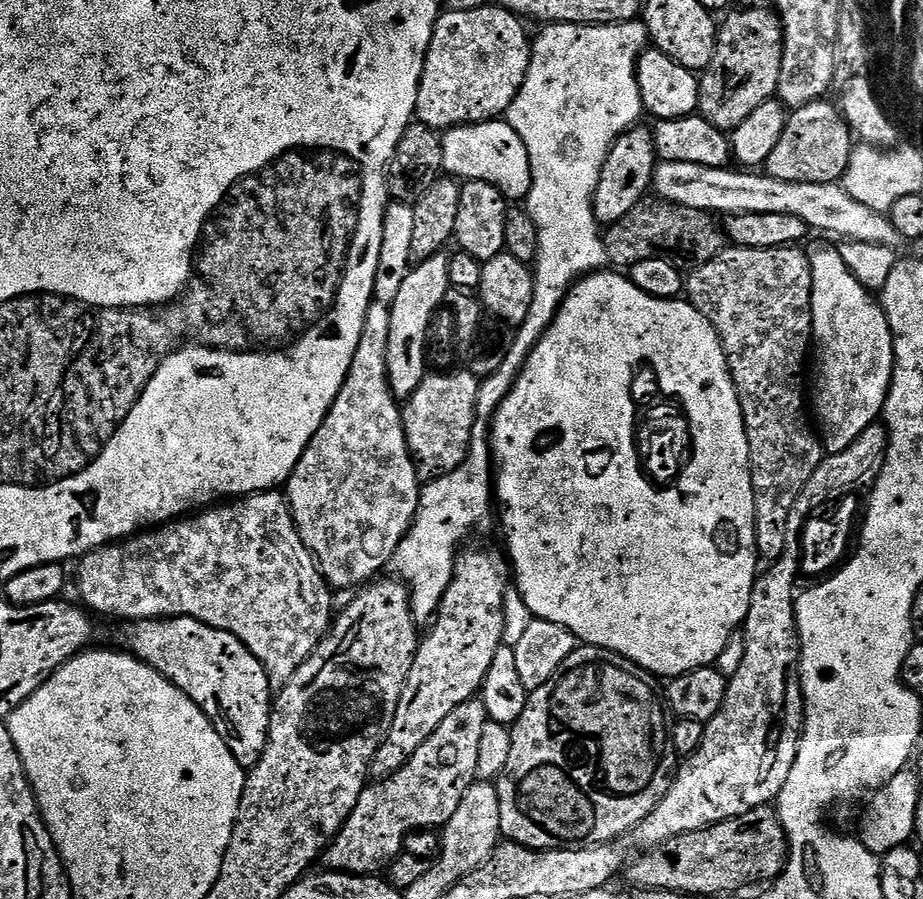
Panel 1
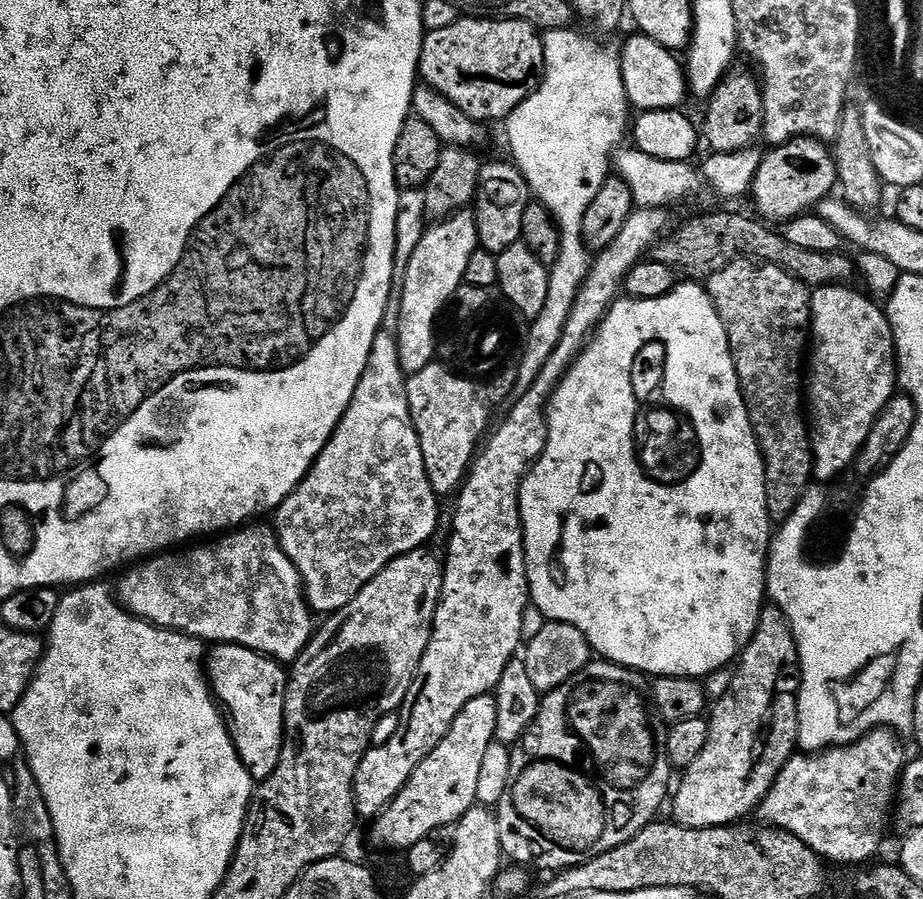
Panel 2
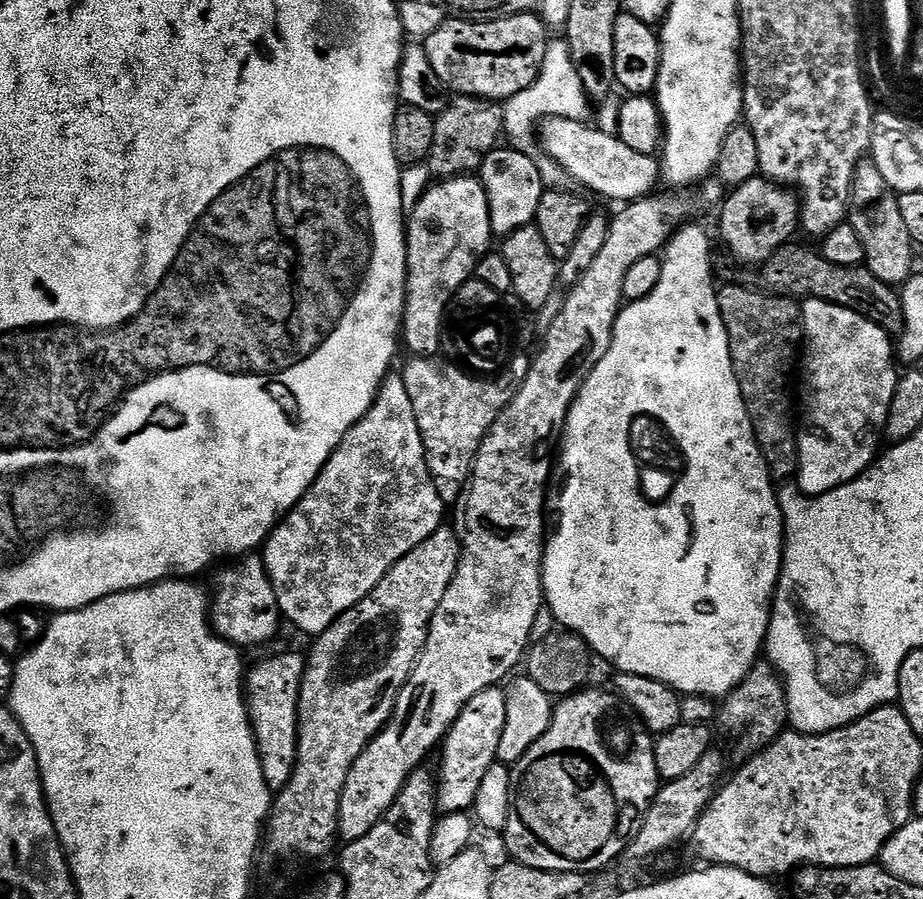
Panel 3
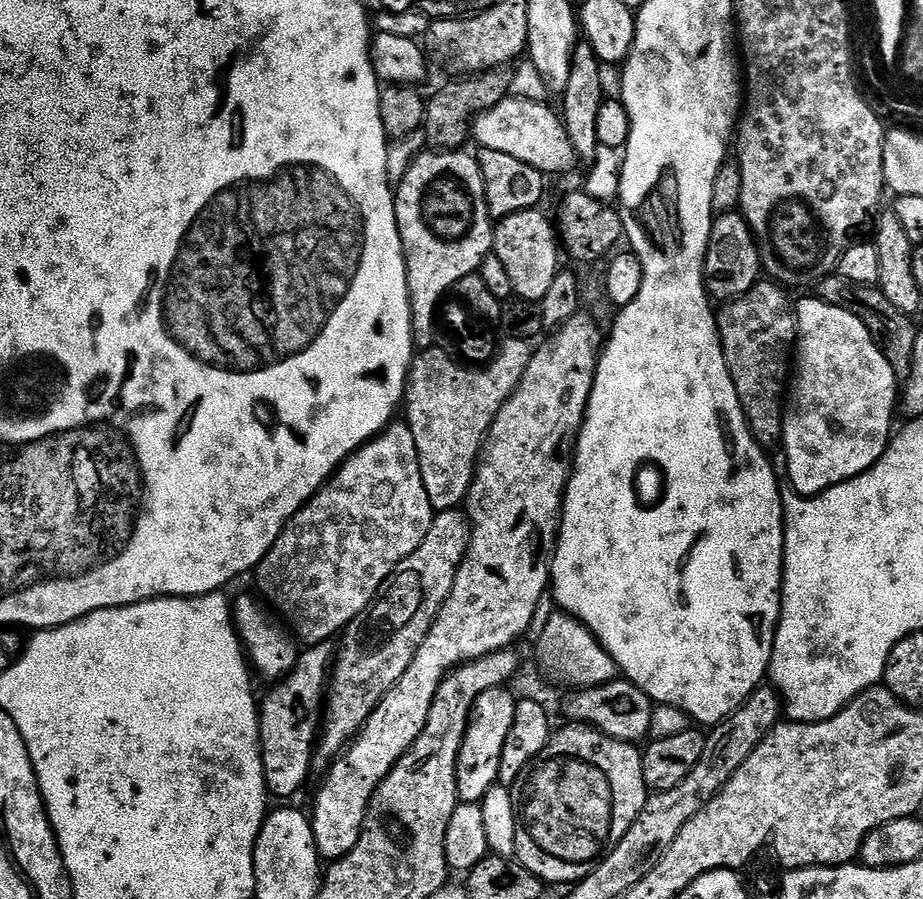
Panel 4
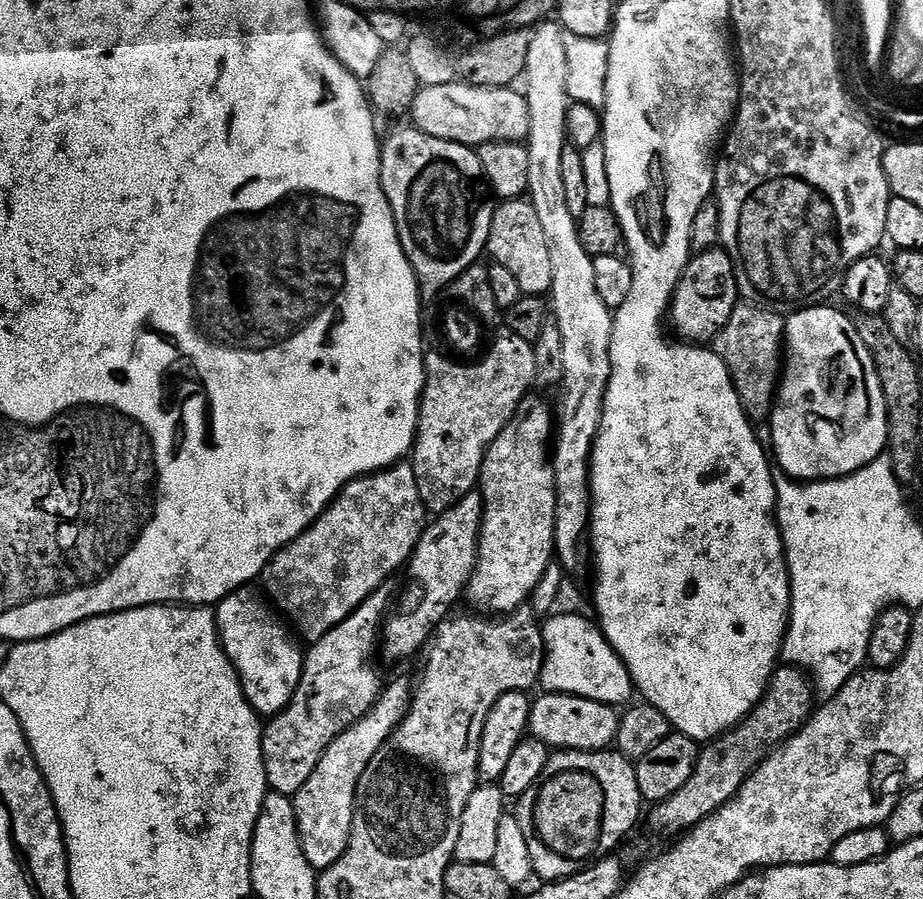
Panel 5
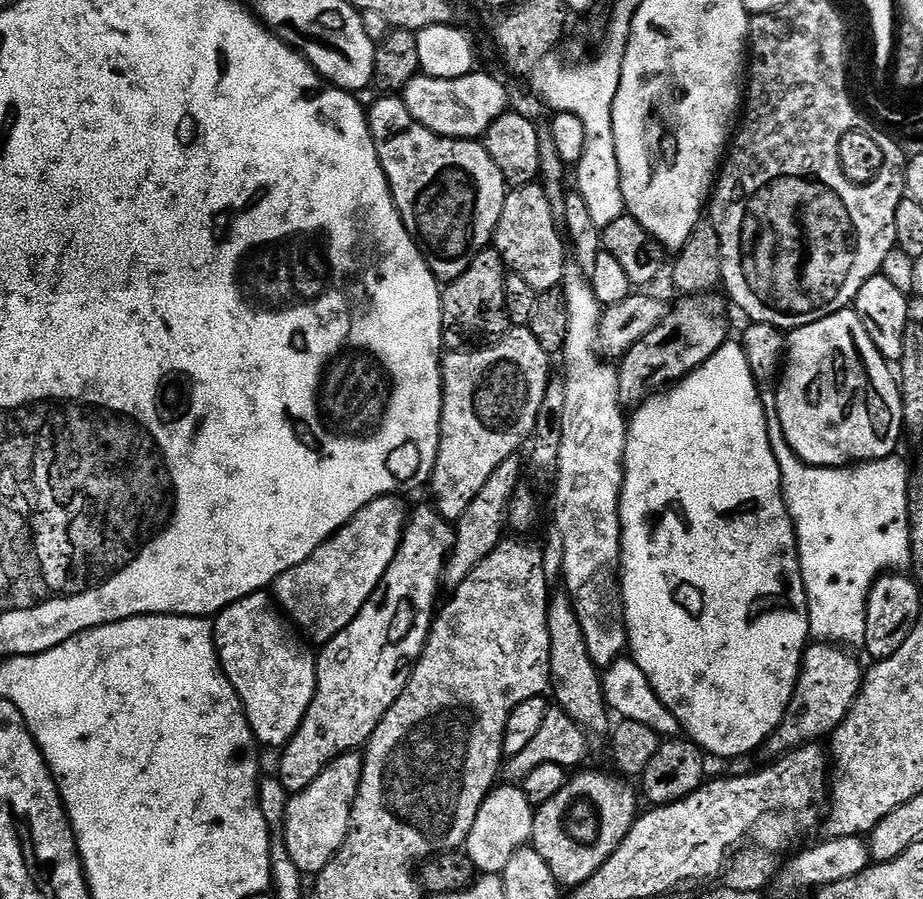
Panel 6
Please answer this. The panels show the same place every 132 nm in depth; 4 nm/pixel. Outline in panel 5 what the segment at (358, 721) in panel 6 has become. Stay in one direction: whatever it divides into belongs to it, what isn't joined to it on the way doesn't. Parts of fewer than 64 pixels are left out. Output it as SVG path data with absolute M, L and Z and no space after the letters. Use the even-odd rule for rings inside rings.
M385 586L370 594L350 618L334 626L334 630L307 649L304 673L294 698L284 711L263 725L262 750L271 791L295 797L296 792L306 786L310 774L314 774L314 766L318 766L326 746L334 742L339 732L358 723L380 701L382 683L379 670L372 665L372 651L375 648L377 651L378 633L390 612L393 599L390 589Z

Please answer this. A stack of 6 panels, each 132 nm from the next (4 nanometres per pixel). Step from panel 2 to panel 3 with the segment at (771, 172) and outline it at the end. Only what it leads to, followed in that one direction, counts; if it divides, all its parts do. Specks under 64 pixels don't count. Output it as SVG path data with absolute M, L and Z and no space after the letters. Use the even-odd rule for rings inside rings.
M763 178L747 180L742 186L731 189L726 199L719 205L720 211L720 236L728 247L728 252L740 264L765 264L769 258L780 248L789 243L788 240L795 234L800 224L801 203L795 191L779 184L773 184Z

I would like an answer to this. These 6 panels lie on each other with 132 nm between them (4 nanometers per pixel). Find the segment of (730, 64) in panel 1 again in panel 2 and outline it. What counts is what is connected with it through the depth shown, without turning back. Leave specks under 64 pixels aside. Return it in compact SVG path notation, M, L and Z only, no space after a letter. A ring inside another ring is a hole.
M730 70L724 75L718 87L707 97L708 109L704 112L704 128L702 124L702 140L712 147L713 153L740 152L743 148L753 147L761 139L764 131L764 90L759 79L755 80L748 72Z

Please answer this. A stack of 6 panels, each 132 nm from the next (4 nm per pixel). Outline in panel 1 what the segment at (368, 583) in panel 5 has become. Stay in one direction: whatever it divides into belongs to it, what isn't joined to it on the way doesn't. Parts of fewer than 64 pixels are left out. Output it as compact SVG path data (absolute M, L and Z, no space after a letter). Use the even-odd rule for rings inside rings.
M374 302L368 307L362 338L358 344L358 350L354 354L354 362L350 366L348 377L344 380L342 390L338 392L338 398L334 398L334 402L330 406L330 410L326 414L322 426L318 426L314 438L310 438L310 442L298 462L298 466L294 469L292 476L286 482L288 504L292 507L292 516L296 519L296 527L303 533L304 542L307 544L308 549L312 551L312 555L315 556L316 562L320 566L320 571L324 573L324 579L336 590L339 590L339 588L352 587L352 589L355 589L357 586L365 585L377 574L380 574L375 574L375 572L380 572L383 568L387 569L392 555L404 541L404 535L411 530L412 523L416 521L416 511L420 506L420 489L422 487L422 479L420 480L421 473L418 471L418 465L413 457L412 449L408 447L408 438L406 436L406 430L404 429L404 414L401 405L398 403L398 397L392 393L392 387L388 381L386 356L388 354L388 347L390 346L391 313L391 307L383 303Z

